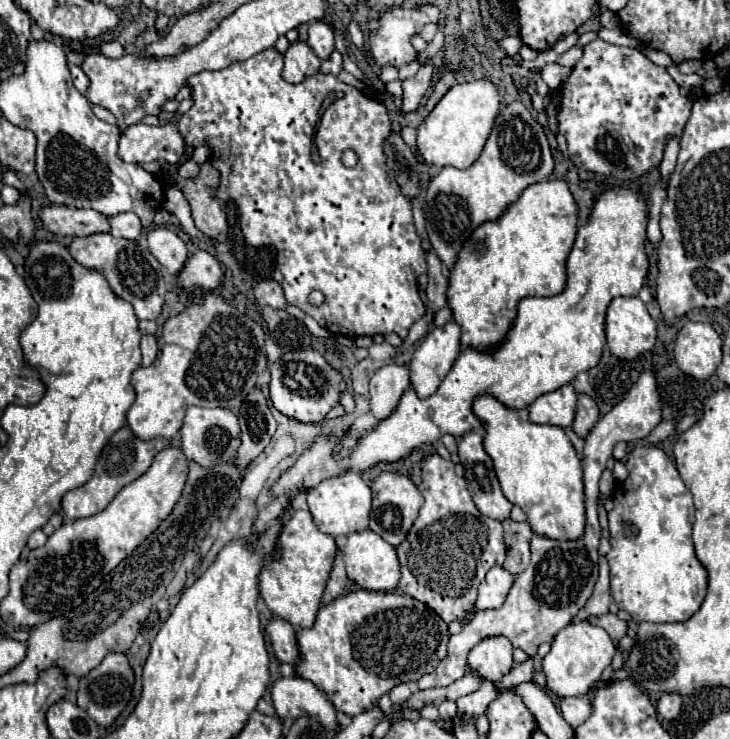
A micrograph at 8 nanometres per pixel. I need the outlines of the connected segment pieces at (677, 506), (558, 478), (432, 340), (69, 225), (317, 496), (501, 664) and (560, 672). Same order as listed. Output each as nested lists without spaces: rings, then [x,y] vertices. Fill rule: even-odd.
[[[634,446],[624,466],[628,478],[620,482],[612,494],[614,508],[608,512],[610,522],[610,586],[612,598],[620,610],[628,612],[634,622],[684,622],[688,620],[704,602],[708,572],[698,562],[692,544],[692,524],[694,524],[694,502],[692,494],[682,482],[674,462],[658,446]]]
[[[488,394],[478,396],[472,408],[484,422],[484,448],[494,460],[502,492],[524,510],[532,532],[556,540],[582,538],[586,526],[582,464],[566,432],[558,426],[532,424],[528,410],[510,410]]]
[[[454,320],[444,326],[434,326],[414,352],[410,362],[410,380],[420,398],[432,396],[442,382],[440,376],[446,376],[452,368],[462,350],[460,332],[462,328]]]
[[[44,206],[40,208],[40,220],[42,226],[56,236],[90,236],[110,230],[110,224],[104,214],[70,206]]]
[[[352,470],[342,476],[328,478],[328,480],[320,482],[316,488],[308,490],[308,506],[310,506],[316,526],[324,534],[340,536],[340,534],[364,532],[368,528],[368,518],[370,518],[370,510],[372,510],[372,490],[362,480],[362,476]]]
[[[504,636],[486,638],[470,650],[468,666],[480,678],[498,682],[512,668],[512,644]]]
[[[590,622],[566,626],[556,634],[550,652],[542,660],[542,672],[546,674],[548,690],[558,698],[584,696],[598,682],[604,668],[610,666],[614,654],[616,654],[616,648],[606,630],[592,626]]]

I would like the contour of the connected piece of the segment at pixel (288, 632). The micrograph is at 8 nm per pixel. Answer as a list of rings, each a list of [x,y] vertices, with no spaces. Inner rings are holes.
[[[274,618],[268,622],[266,626],[274,654],[280,662],[298,666],[300,664],[300,650],[298,650],[298,642],[296,642],[296,630],[290,622],[282,620],[282,618]]]

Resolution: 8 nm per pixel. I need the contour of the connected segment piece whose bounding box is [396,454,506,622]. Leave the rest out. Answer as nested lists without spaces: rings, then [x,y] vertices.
[[[430,454],[428,458],[424,458],[422,484],[418,486],[418,490],[424,496],[424,506],[420,508],[420,516],[414,522],[410,534],[406,536],[406,542],[402,542],[396,548],[402,566],[402,580],[398,584],[398,590],[428,604],[444,622],[464,622],[468,618],[468,610],[476,602],[478,584],[484,580],[486,572],[492,566],[500,566],[504,562],[506,544],[502,522],[490,520],[484,514],[480,514],[466,488],[466,480],[458,478],[454,472],[454,464],[450,460],[440,458],[438,454]]]

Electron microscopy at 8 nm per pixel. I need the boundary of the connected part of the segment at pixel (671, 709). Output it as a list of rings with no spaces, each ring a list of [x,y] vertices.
[[[662,694],[658,704],[656,704],[656,710],[658,710],[658,716],[666,722],[674,720],[678,714],[680,714],[680,708],[682,708],[682,698],[680,694]]]

